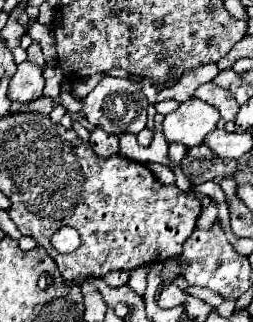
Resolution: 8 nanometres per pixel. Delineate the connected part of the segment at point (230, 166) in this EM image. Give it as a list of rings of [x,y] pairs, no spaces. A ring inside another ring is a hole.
[[[199,145],[199,147],[187,149],[185,157],[181,159],[181,169],[191,183],[199,185],[205,181],[233,175],[237,171],[237,161],[225,161],[217,157],[209,147]]]

